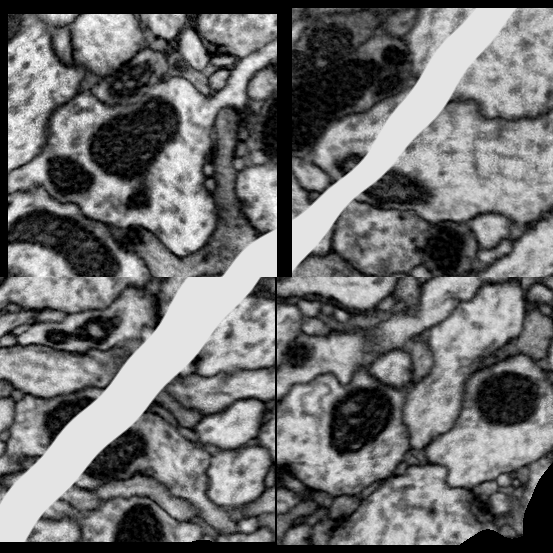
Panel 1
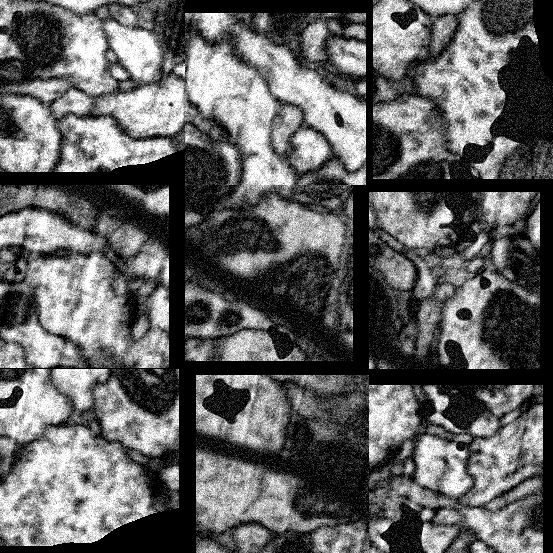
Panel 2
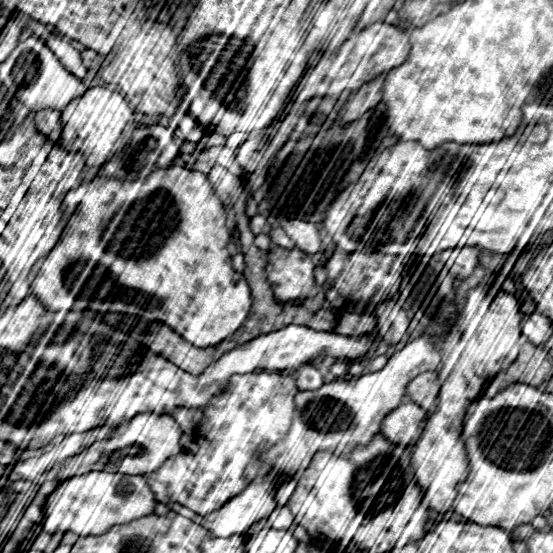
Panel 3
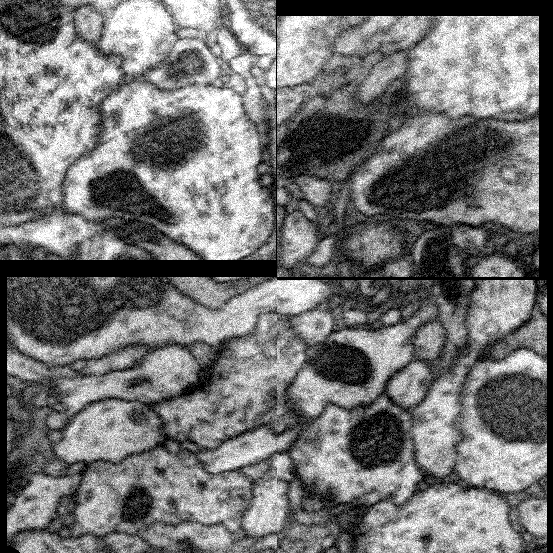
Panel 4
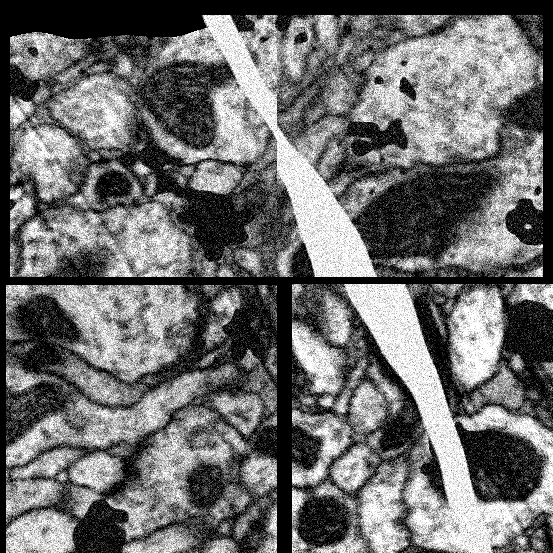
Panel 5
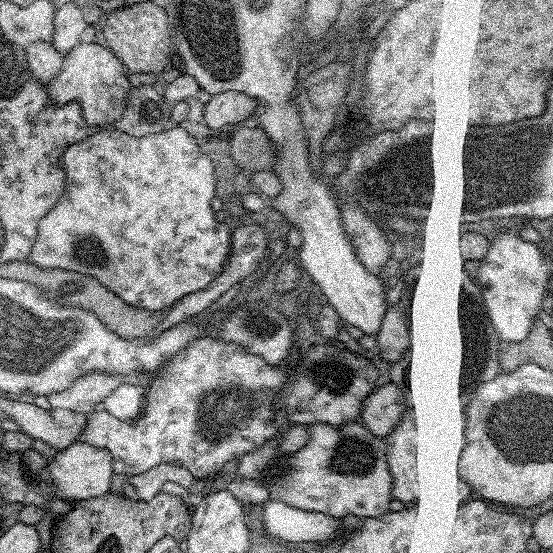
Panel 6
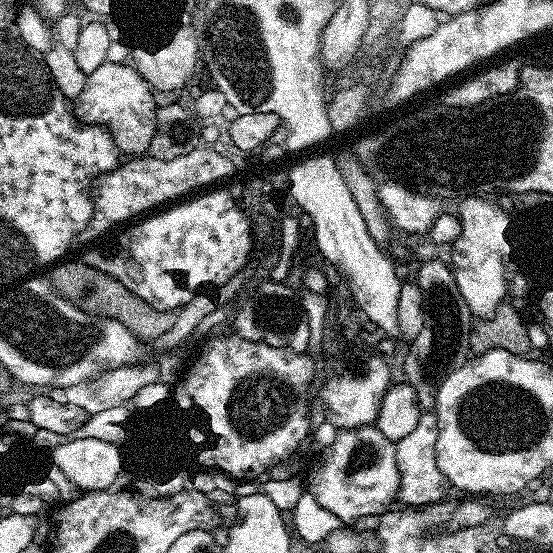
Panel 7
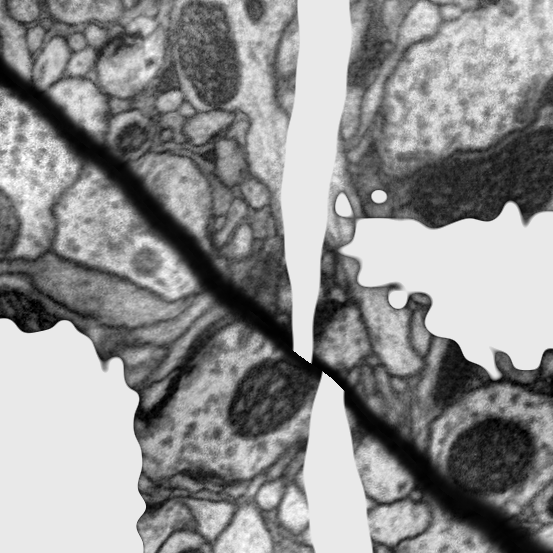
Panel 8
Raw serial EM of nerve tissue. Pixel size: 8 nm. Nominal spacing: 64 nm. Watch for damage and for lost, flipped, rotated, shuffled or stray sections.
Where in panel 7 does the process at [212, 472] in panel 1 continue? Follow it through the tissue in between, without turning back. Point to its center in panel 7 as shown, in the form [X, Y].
[259, 539]

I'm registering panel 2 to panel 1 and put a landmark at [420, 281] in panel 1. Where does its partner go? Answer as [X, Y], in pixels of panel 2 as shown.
[292, 47]

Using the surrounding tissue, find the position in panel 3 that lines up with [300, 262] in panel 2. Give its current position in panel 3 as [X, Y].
[2, 361]

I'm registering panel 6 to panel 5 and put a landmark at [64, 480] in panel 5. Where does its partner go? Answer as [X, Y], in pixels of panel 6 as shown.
[96, 407]

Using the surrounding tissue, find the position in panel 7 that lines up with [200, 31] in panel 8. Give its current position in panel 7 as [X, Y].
[233, 31]

